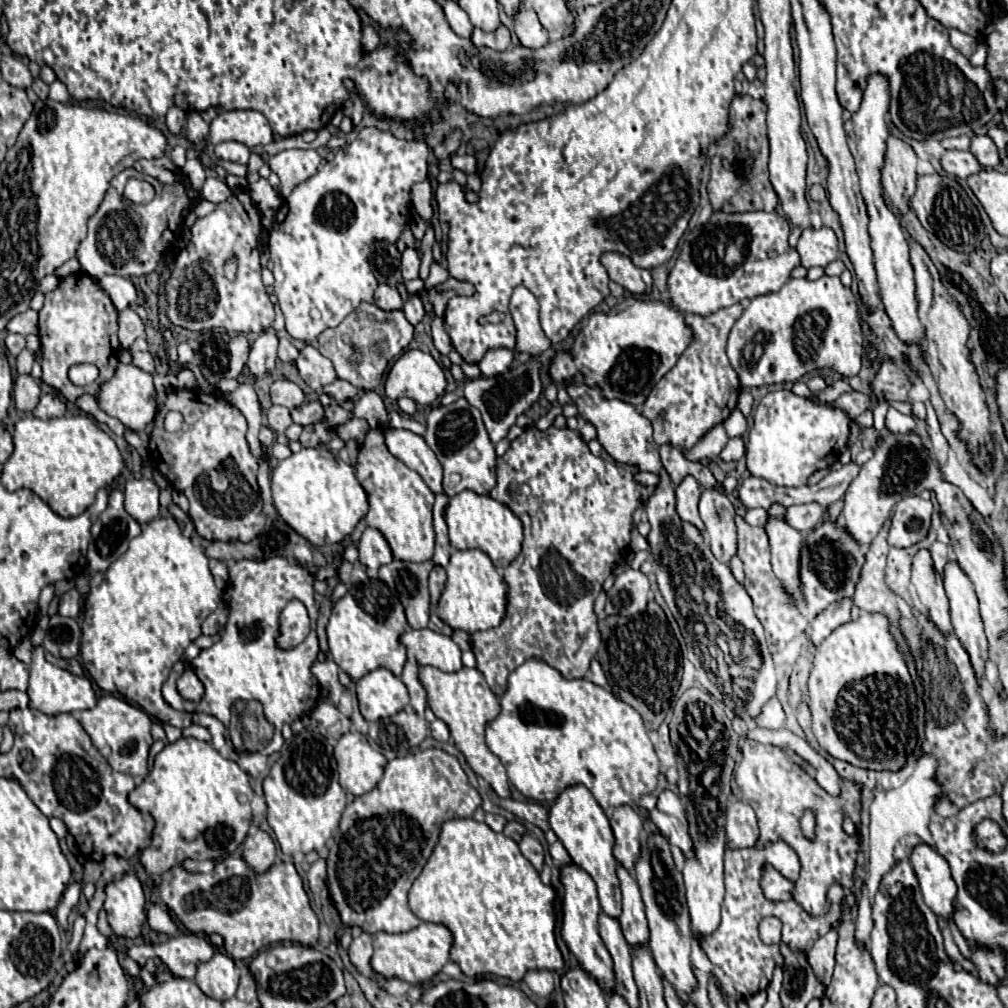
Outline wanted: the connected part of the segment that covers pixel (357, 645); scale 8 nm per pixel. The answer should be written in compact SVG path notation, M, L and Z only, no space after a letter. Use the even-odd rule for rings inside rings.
M376 578L364 584L354 584L332 608L332 616L326 626L330 654L352 680L362 678L378 666L388 668L394 676L400 676L406 662L406 648L400 642L400 636L408 628L410 626L402 602L382 580Z

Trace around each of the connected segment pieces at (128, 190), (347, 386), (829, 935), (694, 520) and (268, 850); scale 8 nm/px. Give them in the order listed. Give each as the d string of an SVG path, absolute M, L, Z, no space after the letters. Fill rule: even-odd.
M132 178L132 180L126 182L124 196L126 196L128 200L136 202L136 204L146 204L146 202L150 202L150 200L154 198L154 188L152 188L152 184L146 182L146 180L136 180L136 178Z
M336 380L334 384L324 386L324 392L326 392L330 398L334 398L338 404L344 404L346 400L356 400L360 390L358 390L356 386L352 386L350 382L346 382L346 380Z
M832 926L822 938L816 940L816 944L812 946L812 950L808 952L808 962L814 968L814 972L818 974L818 978L822 980L822 984L830 984L832 978L832 970L834 970L834 950L836 950L836 942L838 942L838 928Z
M684 478L682 484L676 486L676 510L684 522L694 524L704 534L704 524L698 516L698 502L700 502L700 484L694 478Z
M252 830L242 846L242 858L256 874L264 874L276 860L276 846L264 830Z

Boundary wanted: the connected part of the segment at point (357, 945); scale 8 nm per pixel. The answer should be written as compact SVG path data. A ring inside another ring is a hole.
M362 932L358 938L352 940L350 948L348 948L350 960L352 964L358 968L358 972L362 972L364 976L374 976L372 968L370 968L370 956L372 956L372 938L368 932Z

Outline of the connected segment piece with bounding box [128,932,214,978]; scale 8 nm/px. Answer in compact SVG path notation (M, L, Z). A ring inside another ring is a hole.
M192 932L174 936L164 944L128 947L128 956L134 959L140 968L146 965L146 959L158 956L178 978L194 978L196 962L210 960L212 954L214 954L212 944L204 936Z

